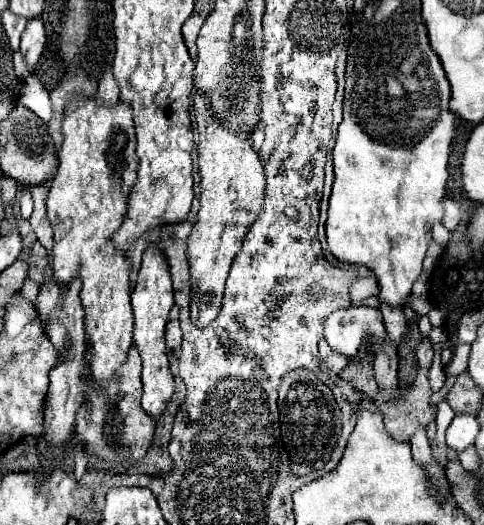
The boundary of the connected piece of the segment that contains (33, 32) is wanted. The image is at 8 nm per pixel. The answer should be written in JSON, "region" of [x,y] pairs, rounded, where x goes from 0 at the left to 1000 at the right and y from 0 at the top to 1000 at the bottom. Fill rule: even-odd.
{"region":[[[66,34],[54,50],[54,57],[45,61],[45,84],[41,84],[41,99],[50,103],[62,133],[70,133],[70,126],[74,126],[74,118],[91,95],[91,80],[95,80],[95,69],[91,69],[87,38]]]}

